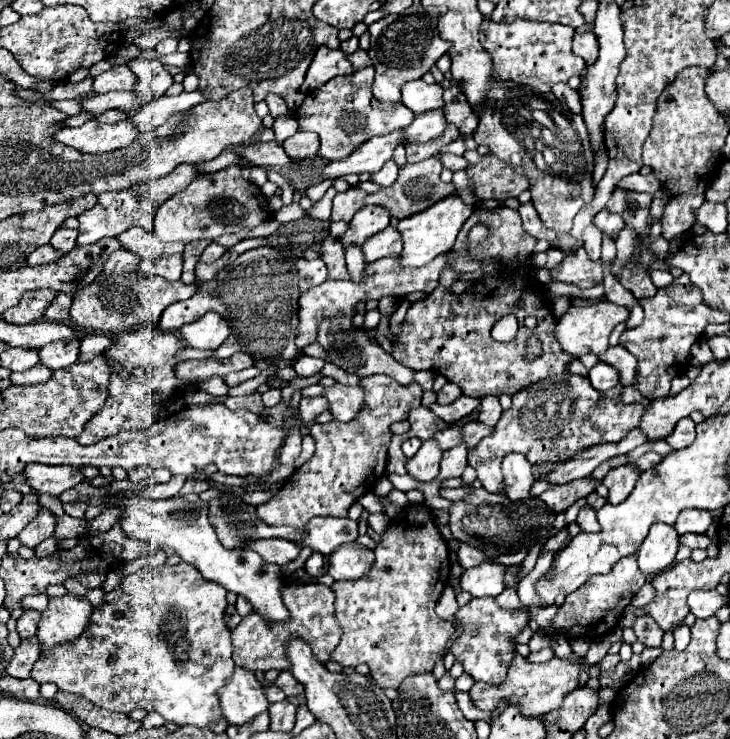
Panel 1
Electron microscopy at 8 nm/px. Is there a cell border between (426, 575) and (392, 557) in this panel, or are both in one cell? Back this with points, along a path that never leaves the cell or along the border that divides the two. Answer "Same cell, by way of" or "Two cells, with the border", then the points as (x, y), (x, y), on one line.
Same cell, by way of (416, 563)

